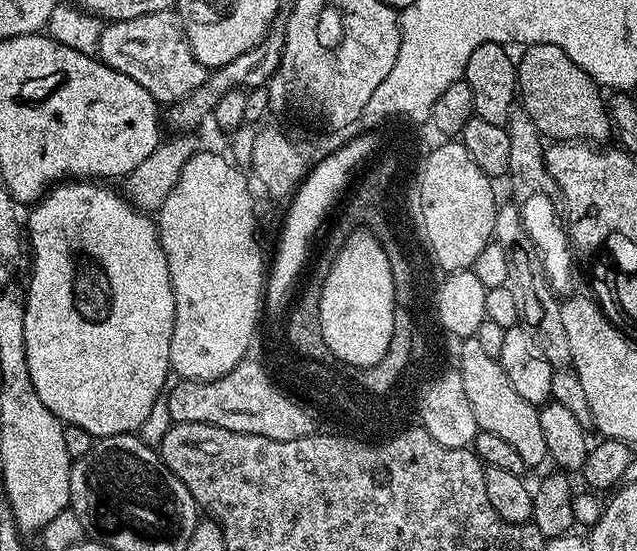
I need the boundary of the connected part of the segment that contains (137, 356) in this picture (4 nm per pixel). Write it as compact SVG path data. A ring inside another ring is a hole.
M92 179L62 182L49 189L40 200L28 209L27 248L33 251L33 269L29 272L29 284L25 294L25 317L23 318L23 338L27 366L31 370L31 382L35 386L35 394L43 398L43 406L51 410L58 420L65 424L83 426L87 434L95 438L114 436L124 432L136 433L147 422L147 414L151 414L151 406L162 399L166 391L165 379L171 376L169 355L171 354L171 334L175 322L175 298L171 286L171 274L167 266L167 258L163 254L161 238L157 233L157 225L152 215L140 208L134 208L120 191L108 188L108 183L94 182Z

